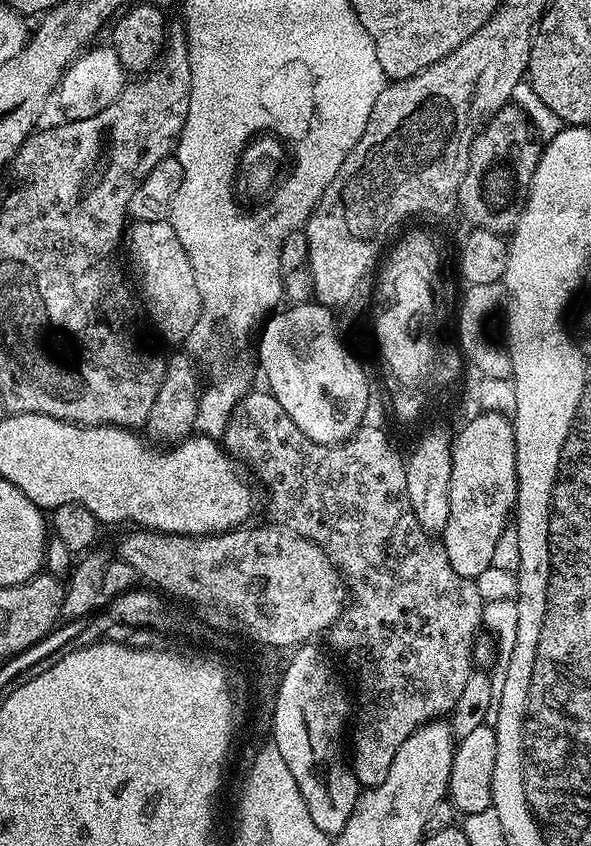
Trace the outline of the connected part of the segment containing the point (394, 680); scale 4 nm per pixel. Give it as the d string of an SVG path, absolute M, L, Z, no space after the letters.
M249 390L236 403L235 410L228 417L228 427L225 428L223 435L223 439L228 440L227 447L236 448L235 455L245 465L248 463L260 475L260 480L264 483L265 490L268 491L268 512L272 515L271 523L278 524L282 528L289 528L294 535L314 542L332 559L333 564L336 565L336 571L344 577L347 591L350 593L350 603L328 629L326 639L329 644L327 647L333 653L336 651L344 659L345 666L352 671L352 676L356 679L354 723L350 728L350 767L361 789L373 788L378 786L378 782L386 779L386 774L390 774L390 762L394 762L394 754L398 754L398 746L402 746L402 742L406 742L406 738L410 738L410 734L418 731L423 724L447 717L451 713L454 702L458 702L463 688L466 687L466 678L470 678L470 674L474 670L473 645L482 628L486 603L482 594L479 593L475 579L458 574L458 570L454 570L454 566L450 566L450 558L446 558L443 543L436 541L435 544L432 541L435 539L430 538L429 533L422 530L422 526L414 514L414 506L410 504L410 494L406 494L406 460L402 452L400 456L399 450L388 441L388 436L382 429L368 427L361 426L354 435L340 444L314 442L310 438L306 438L306 434L302 434L302 430L298 430L298 426L294 426L294 418L290 418L290 414L286 414L286 410L282 410L278 398L274 398L271 392Z

